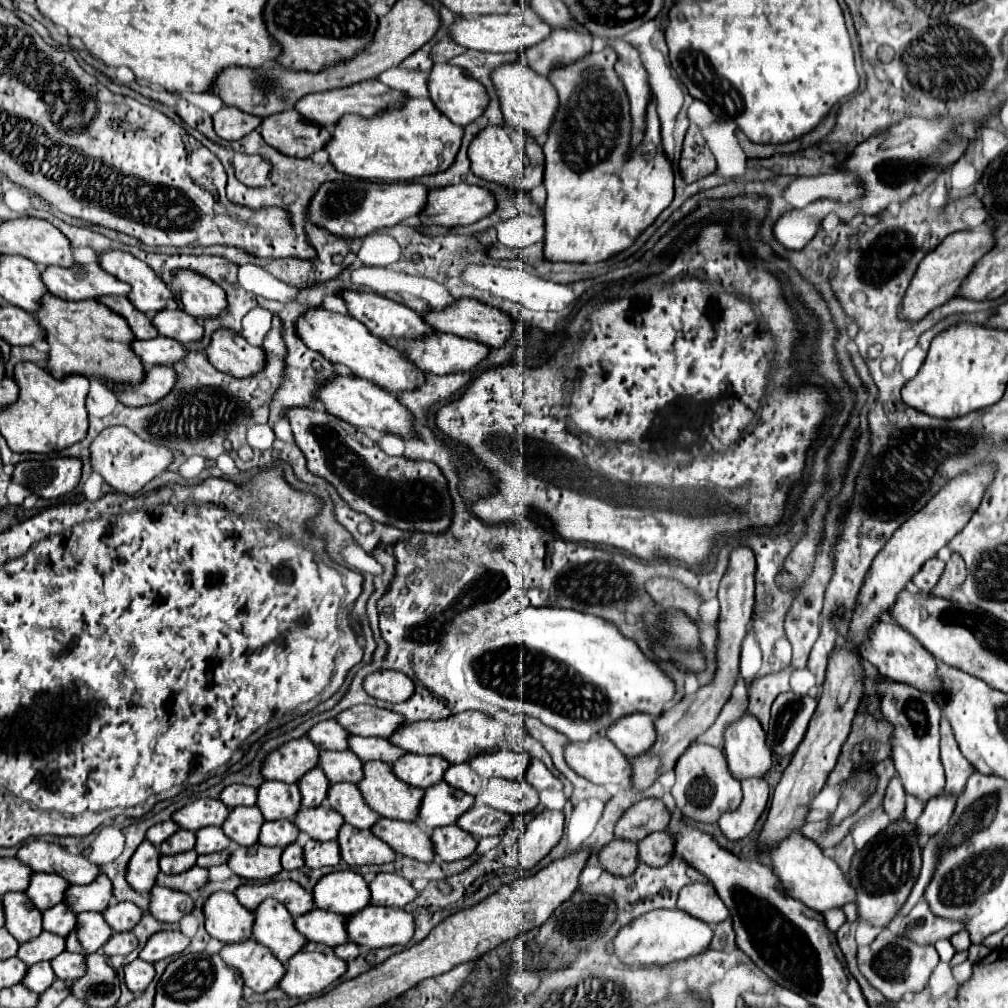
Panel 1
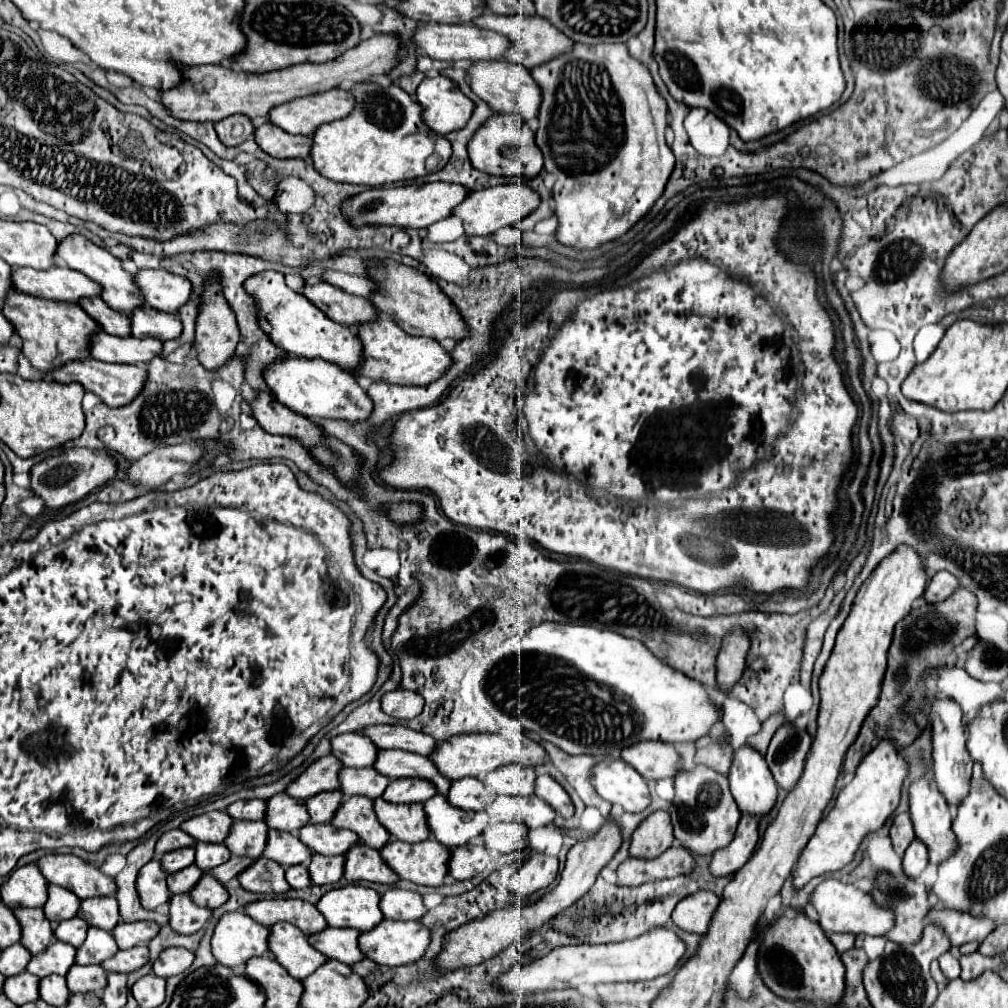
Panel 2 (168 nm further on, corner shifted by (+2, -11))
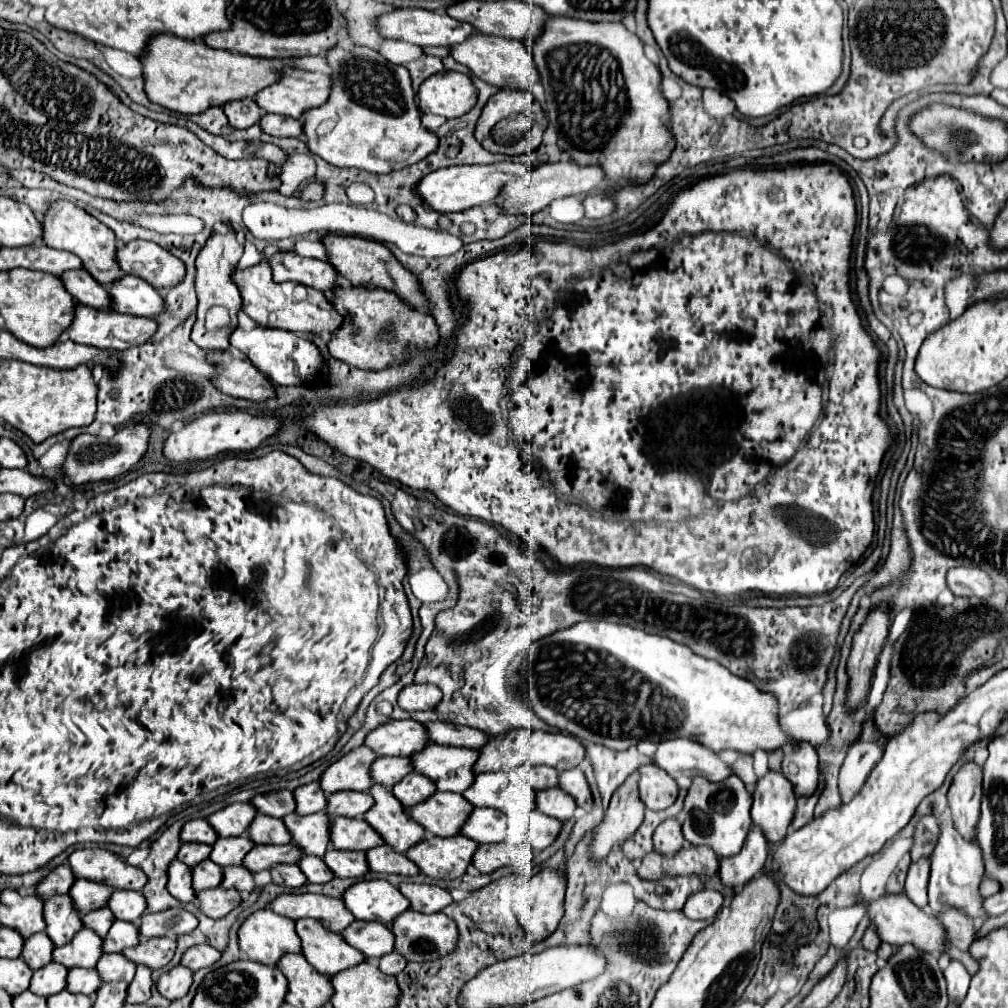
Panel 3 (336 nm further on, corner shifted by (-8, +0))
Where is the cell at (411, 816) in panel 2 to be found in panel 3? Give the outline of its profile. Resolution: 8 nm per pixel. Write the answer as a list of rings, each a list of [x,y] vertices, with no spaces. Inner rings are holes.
[[[435,792],[425,800],[425,804],[417,804],[417,808],[405,808],[407,816],[411,816],[419,826],[425,828],[431,836],[455,836],[459,834],[459,826],[469,816],[469,802],[461,794]]]

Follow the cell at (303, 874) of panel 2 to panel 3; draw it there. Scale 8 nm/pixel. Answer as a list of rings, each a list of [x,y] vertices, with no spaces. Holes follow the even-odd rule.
[[[303,856],[303,860],[299,862],[299,868],[301,872],[307,876],[309,882],[317,882],[317,884],[323,884],[323,882],[329,882],[333,878],[333,872],[327,868],[327,864],[317,858],[317,856]]]

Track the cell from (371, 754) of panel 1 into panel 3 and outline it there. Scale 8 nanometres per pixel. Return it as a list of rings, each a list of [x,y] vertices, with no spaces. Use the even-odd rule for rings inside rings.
[[[431,742],[409,760],[413,760],[415,772],[439,782],[441,792],[463,792],[475,778],[471,766],[477,760],[477,752],[471,748],[441,746]]]

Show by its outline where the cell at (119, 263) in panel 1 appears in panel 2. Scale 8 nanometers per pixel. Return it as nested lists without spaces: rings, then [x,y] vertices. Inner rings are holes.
[[[67,235],[65,239],[61,239],[57,243],[55,257],[59,257],[59,261],[65,263],[69,269],[75,269],[75,271],[87,275],[91,281],[99,283],[101,285],[101,299],[111,309],[115,309],[119,313],[129,313],[143,301],[141,295],[139,295],[139,289],[133,285],[133,275],[127,273],[121,267],[121,261],[117,257],[113,257],[107,249],[91,243],[87,237],[83,237],[83,235]]]

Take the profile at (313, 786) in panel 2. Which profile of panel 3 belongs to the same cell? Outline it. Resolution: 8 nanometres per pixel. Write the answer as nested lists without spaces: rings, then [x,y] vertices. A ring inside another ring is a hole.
[[[359,746],[333,762],[319,778],[321,790],[325,794],[333,794],[339,790],[359,790],[367,792],[369,786],[373,784],[369,776],[369,766],[377,756],[367,748]]]

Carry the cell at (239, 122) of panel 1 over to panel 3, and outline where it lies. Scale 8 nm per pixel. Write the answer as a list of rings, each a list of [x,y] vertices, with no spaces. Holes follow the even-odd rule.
[[[253,98],[225,104],[223,112],[229,118],[229,124],[233,124],[233,128],[239,128],[239,130],[251,128],[253,124],[257,124],[261,120],[261,108],[257,106],[257,102]]]

